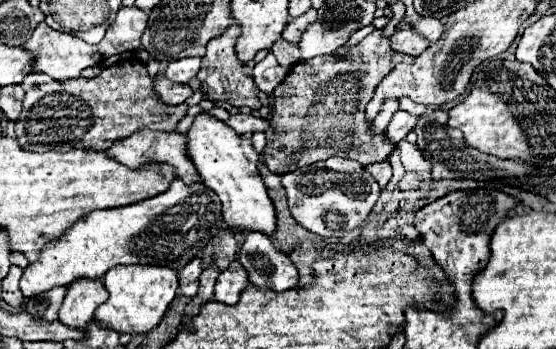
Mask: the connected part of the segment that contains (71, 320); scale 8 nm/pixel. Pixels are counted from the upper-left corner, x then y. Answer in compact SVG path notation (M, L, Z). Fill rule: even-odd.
M76 280L68 286L68 294L60 306L58 320L70 328L84 330L94 310L108 300L102 280Z

